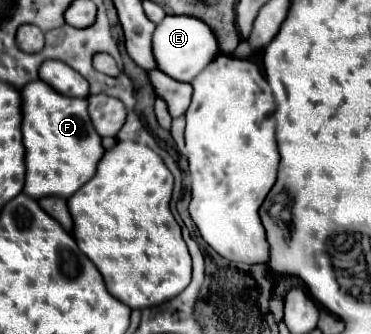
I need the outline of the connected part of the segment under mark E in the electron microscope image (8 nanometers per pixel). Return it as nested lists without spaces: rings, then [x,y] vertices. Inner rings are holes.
[[[165,16],[155,30],[153,54],[161,72],[179,82],[191,82],[219,54],[219,44],[213,30],[203,20],[193,16]]]

